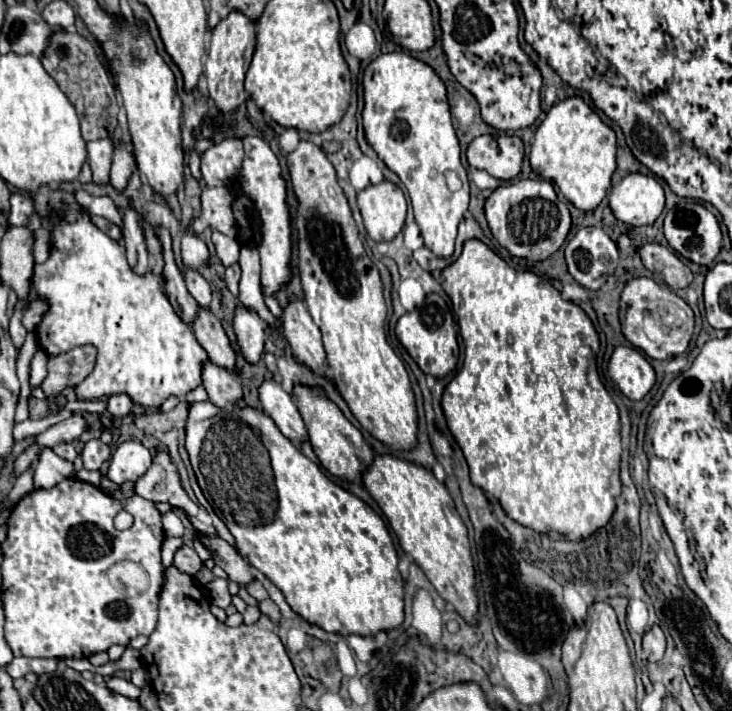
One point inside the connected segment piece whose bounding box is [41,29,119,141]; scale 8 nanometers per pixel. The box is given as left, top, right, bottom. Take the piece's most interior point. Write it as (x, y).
(72, 61)

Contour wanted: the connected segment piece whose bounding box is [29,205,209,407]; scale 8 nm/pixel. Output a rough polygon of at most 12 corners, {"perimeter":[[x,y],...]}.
{"perimeter":[[71,205],[35,265],[39,345],[79,399],[183,399],[209,359],[159,277]]}

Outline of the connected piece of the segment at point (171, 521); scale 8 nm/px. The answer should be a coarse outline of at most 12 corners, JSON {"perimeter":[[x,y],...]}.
{"perimeter":[[173,511],[162,516],[167,537],[182,537],[182,521]]}

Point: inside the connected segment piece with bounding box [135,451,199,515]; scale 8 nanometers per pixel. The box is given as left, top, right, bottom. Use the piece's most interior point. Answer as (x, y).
(161, 483)

